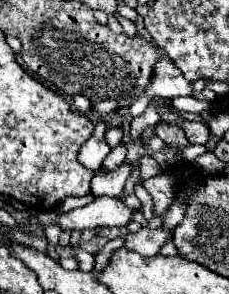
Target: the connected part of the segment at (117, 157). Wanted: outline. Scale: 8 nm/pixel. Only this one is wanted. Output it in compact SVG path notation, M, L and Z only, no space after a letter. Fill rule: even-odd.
M121 142L119 146L115 146L107 158L103 160L103 166L101 166L101 172L109 172L109 170L115 170L115 166L119 166L123 160L125 160L125 154L127 154L127 146Z

